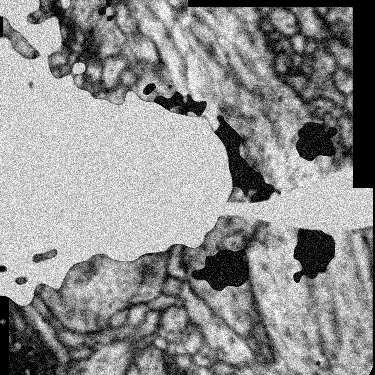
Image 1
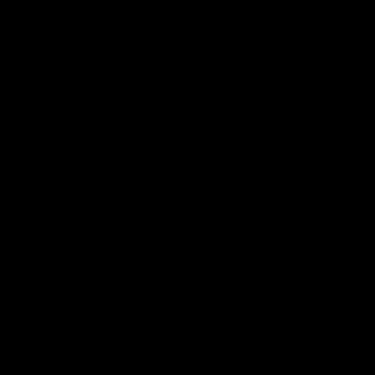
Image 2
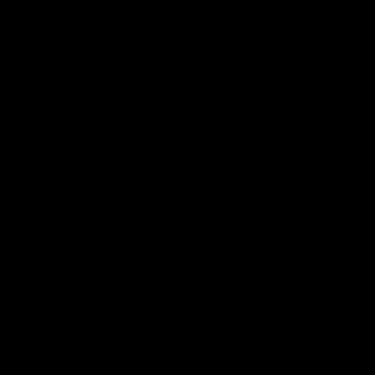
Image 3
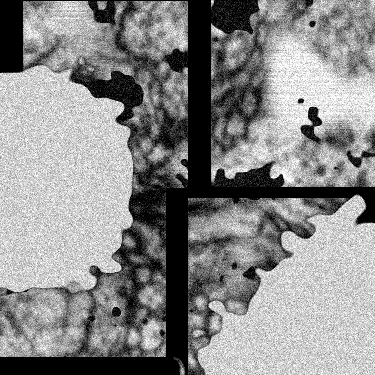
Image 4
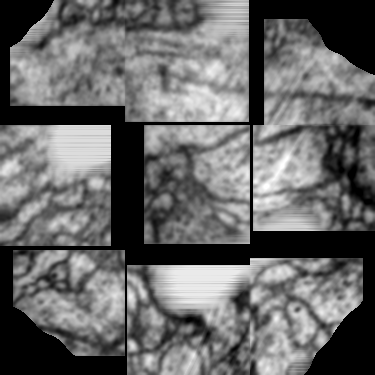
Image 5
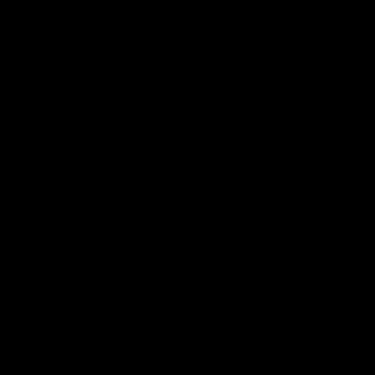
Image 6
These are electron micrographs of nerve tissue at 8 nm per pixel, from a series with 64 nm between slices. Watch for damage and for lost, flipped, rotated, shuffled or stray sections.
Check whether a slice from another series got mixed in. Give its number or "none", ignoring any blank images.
none

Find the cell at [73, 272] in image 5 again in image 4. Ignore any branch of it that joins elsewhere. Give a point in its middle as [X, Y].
[151, 333]

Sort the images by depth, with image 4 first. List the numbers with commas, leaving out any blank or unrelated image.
4, 1, 5

